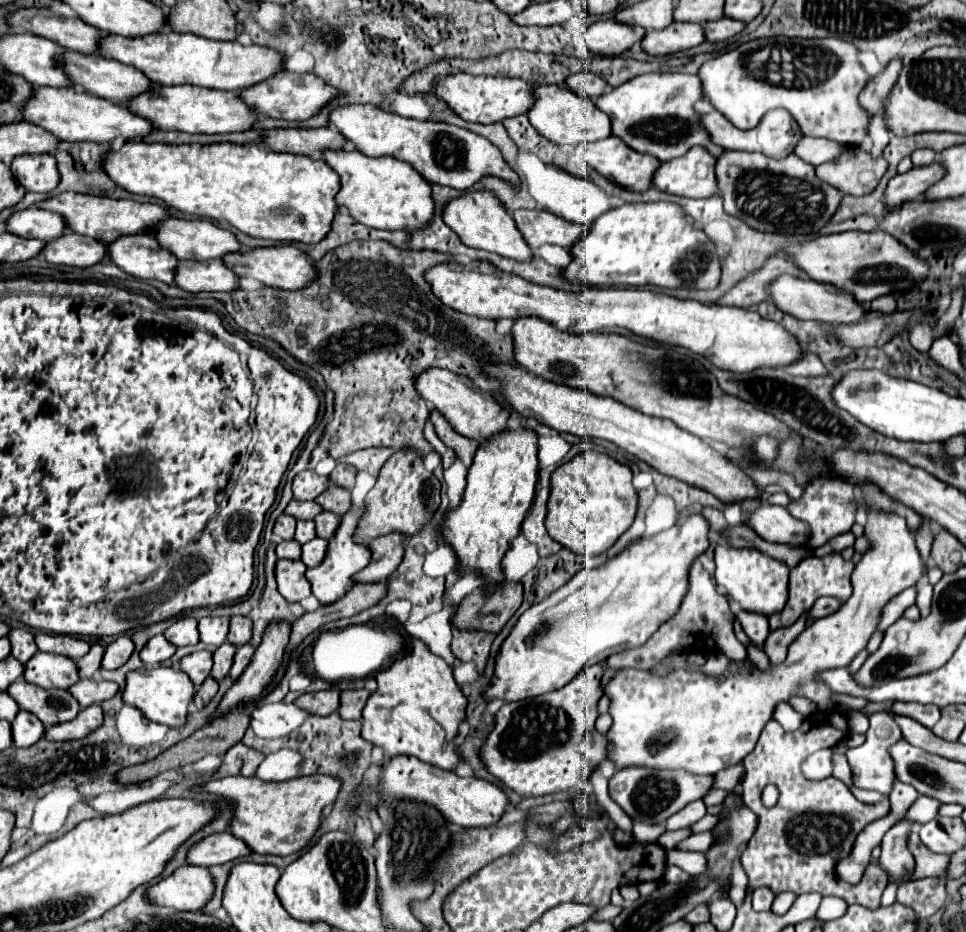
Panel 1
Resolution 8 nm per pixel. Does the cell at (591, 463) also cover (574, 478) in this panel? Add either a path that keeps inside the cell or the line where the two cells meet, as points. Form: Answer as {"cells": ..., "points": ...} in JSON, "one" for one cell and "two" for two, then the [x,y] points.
{"cells":"one","points":[[581,470]]}

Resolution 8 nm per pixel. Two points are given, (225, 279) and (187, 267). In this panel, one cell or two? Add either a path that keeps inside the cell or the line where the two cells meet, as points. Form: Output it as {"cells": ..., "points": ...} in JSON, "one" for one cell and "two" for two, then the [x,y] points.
{"cells":"one","points":[[214,287]]}

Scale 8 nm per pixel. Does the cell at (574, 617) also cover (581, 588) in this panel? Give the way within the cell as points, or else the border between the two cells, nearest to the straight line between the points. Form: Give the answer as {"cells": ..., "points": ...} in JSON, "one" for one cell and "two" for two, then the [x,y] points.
{"cells":"one","points":[[575,603]]}

